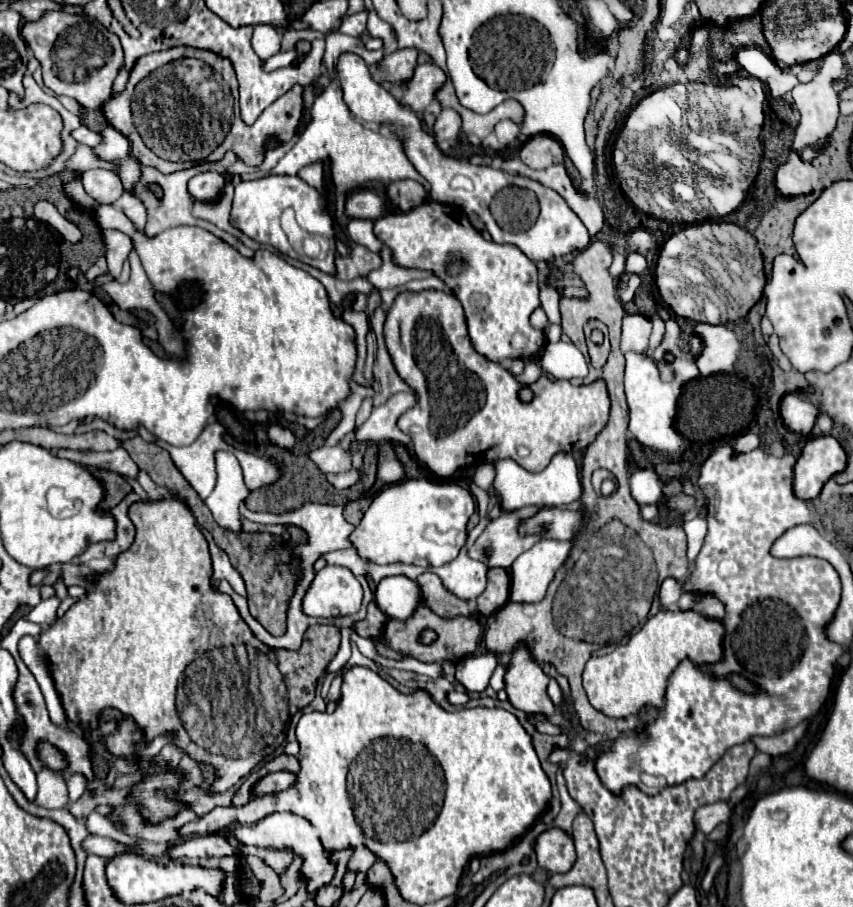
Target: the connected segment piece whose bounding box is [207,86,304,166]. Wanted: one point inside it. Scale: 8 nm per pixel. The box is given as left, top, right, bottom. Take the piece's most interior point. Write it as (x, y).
(248, 143)

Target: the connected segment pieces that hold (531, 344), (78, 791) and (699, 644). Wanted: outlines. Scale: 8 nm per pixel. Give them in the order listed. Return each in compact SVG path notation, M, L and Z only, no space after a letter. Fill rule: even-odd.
M424 202L406 214L382 216L374 222L374 232L394 250L396 264L432 270L454 290L468 318L470 340L482 356L502 362L506 358L530 360L542 354L546 332L530 324L530 314L540 306L538 268L520 248L482 238L460 208L438 202ZM514 334L522 334L522 344L516 348Z
M74 774L74 776L70 776L70 780L66 782L66 786L68 786L68 798L70 798L70 802L76 802L82 796L84 788L86 788L86 778L80 776L80 774Z
M658 612L626 644L620 644L614 652L606 656L594 656L586 662L582 674L586 696L596 710L600 710L610 718L624 718L630 714L638 714L644 706L660 710L664 706L664 692L666 692L668 678L676 670L676 666L684 658L690 658L696 664L714 664L722 660L722 636L724 636L724 628L718 620L702 618L696 612Z

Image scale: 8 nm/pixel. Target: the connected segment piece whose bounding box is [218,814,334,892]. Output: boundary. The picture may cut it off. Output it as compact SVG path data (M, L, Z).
M270 814L266 818L262 818L256 826L240 826L236 830L218 830L218 834L232 834L238 842L242 844L248 844L248 846L262 846L262 848L268 848L268 850L278 850L278 848L288 848L292 850L296 856L302 856L304 858L304 866L302 866L302 876L308 880L308 890L318 890L320 886L326 886L330 884L332 876L334 876L334 866L330 864L330 854L322 848L322 842L318 840L314 828L294 816L294 814Z

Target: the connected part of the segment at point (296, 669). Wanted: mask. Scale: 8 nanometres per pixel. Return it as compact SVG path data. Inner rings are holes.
M324 624L324 636L322 636L322 628L320 628L320 640L316 640L316 634L308 638L304 638L300 650L292 652L292 650L270 650L270 660L278 666L278 670L284 676L284 684L288 686L288 702L290 704L304 704L304 708L314 700L314 692L316 692L316 682L318 678L324 674L328 662L336 656L340 646L340 628L336 628L334 624Z

